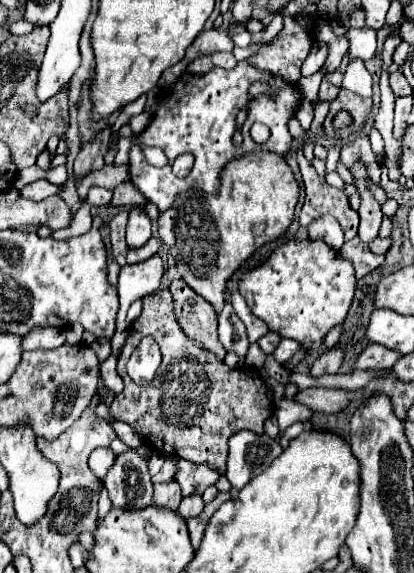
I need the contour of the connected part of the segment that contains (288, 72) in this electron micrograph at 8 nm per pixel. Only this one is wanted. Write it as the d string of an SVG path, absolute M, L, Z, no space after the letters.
M292 16L284 18L284 30L278 34L276 42L264 46L256 56L248 58L250 64L270 70L272 74L284 76L288 82L300 80L300 66L308 56L314 42L314 30L302 28Z

